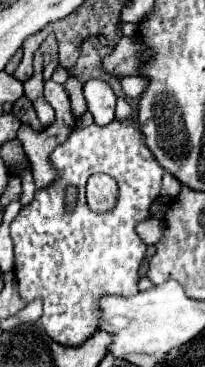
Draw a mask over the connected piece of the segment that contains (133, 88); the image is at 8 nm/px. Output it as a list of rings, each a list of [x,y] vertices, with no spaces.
[[[134,75],[134,77],[124,77],[124,79],[120,81],[124,95],[130,97],[130,99],[138,99],[138,97],[142,95],[142,91],[146,89],[146,83],[148,83],[148,81],[146,81],[144,77],[138,77],[138,75]]]

